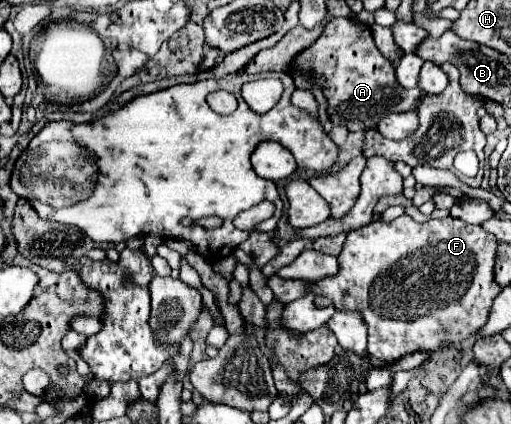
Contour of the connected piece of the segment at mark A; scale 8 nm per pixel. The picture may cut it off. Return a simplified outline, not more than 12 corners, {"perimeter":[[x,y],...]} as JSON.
{"perimeter":[[334,18],[292,66],[350,132],[416,112],[370,28]]}

